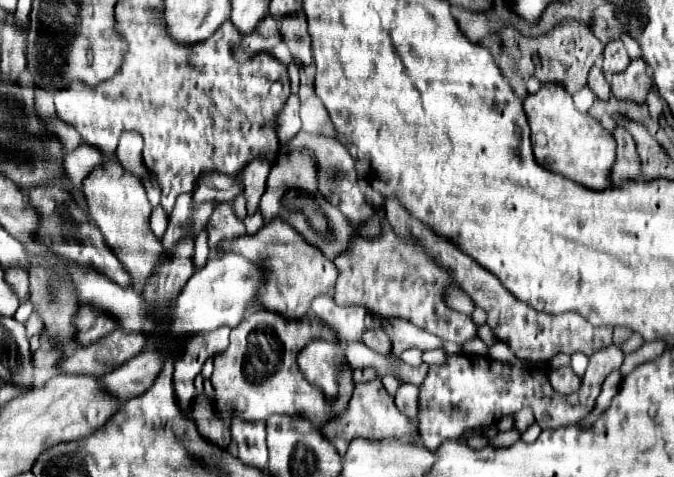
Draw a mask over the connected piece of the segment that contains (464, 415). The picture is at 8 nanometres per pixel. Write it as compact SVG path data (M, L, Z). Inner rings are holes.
M612 344L610 348L598 350L590 356L586 374L582 376L582 388L576 394L562 396L558 400L550 380L544 372L544 362L538 370L526 372L524 366L498 362L488 356L450 356L448 364L430 366L430 372L420 386L420 436L422 444L428 448L438 448L442 440L460 438L466 430L482 428L496 424L506 414L516 414L518 408L530 404L534 408L534 418L542 428L560 428L576 424L592 406L600 392L604 380L610 372L618 370L624 360L620 346ZM544 372L544 374L542 374ZM484 374L484 376L482 376ZM574 406L582 408L574 408Z

